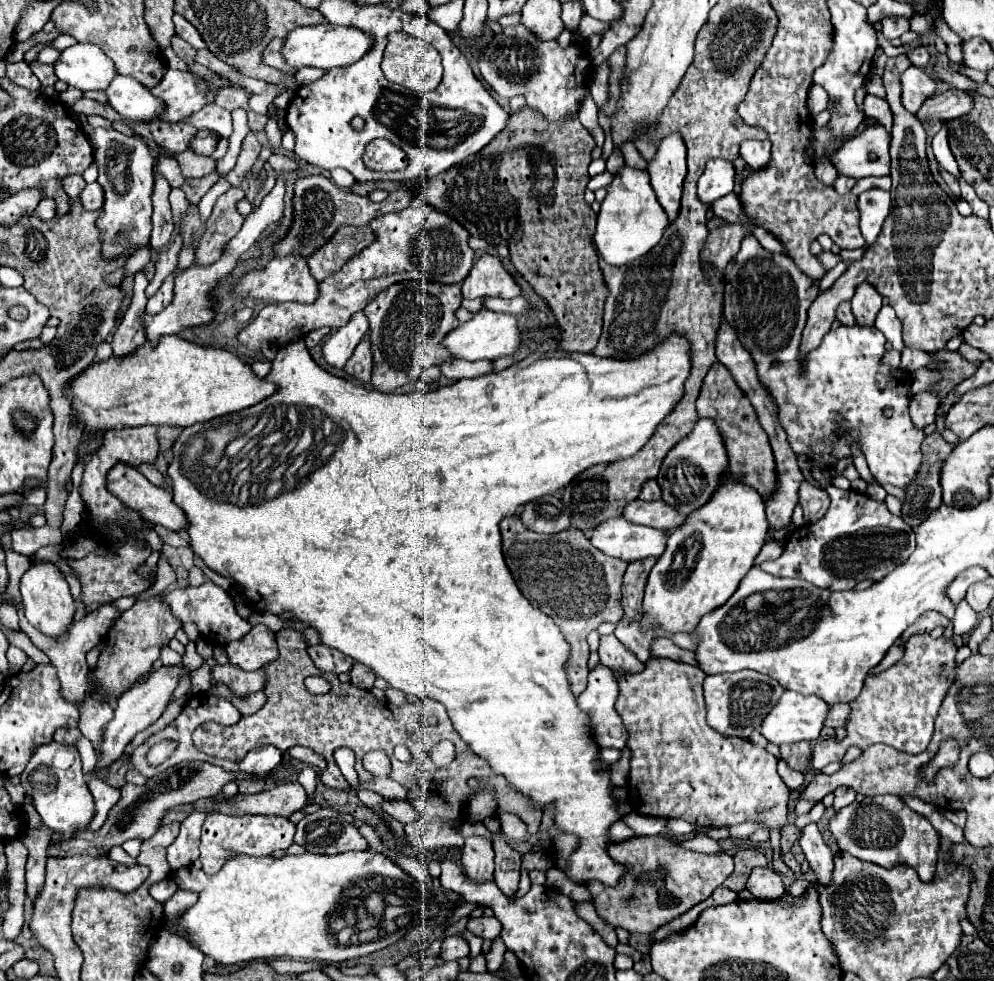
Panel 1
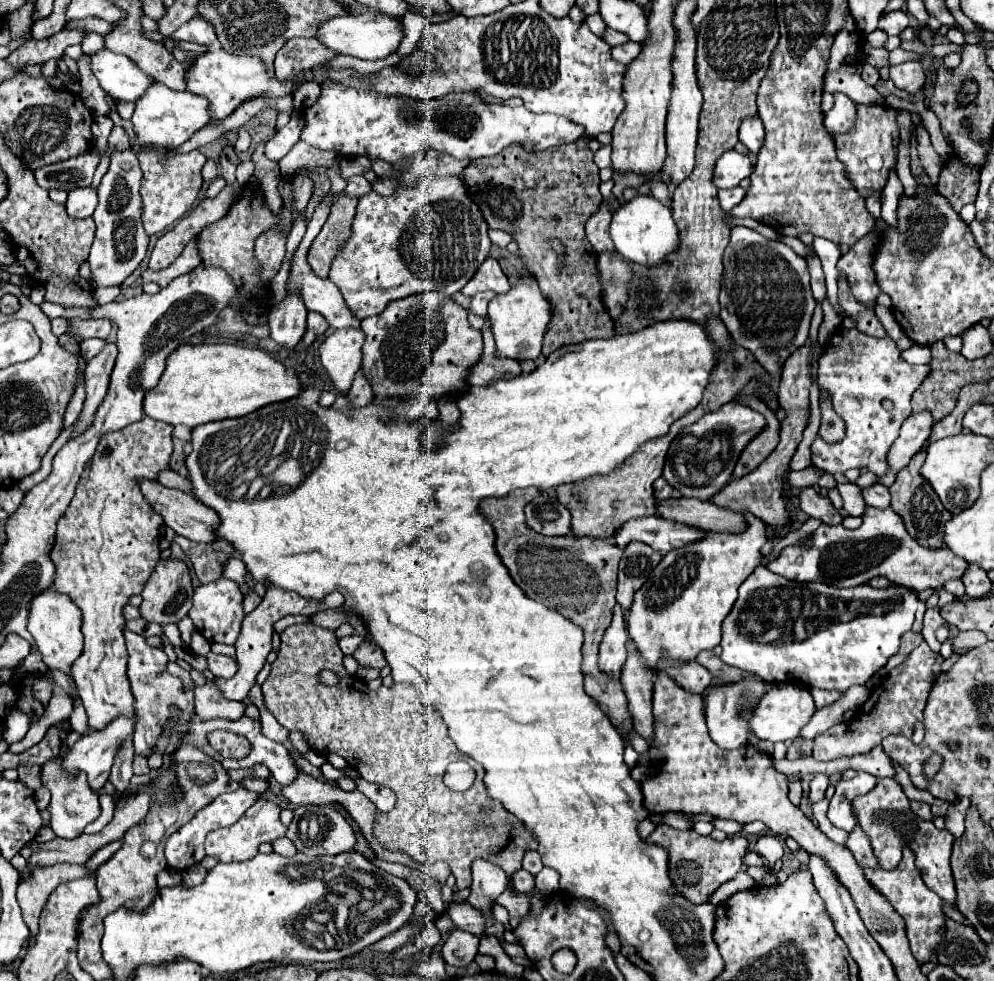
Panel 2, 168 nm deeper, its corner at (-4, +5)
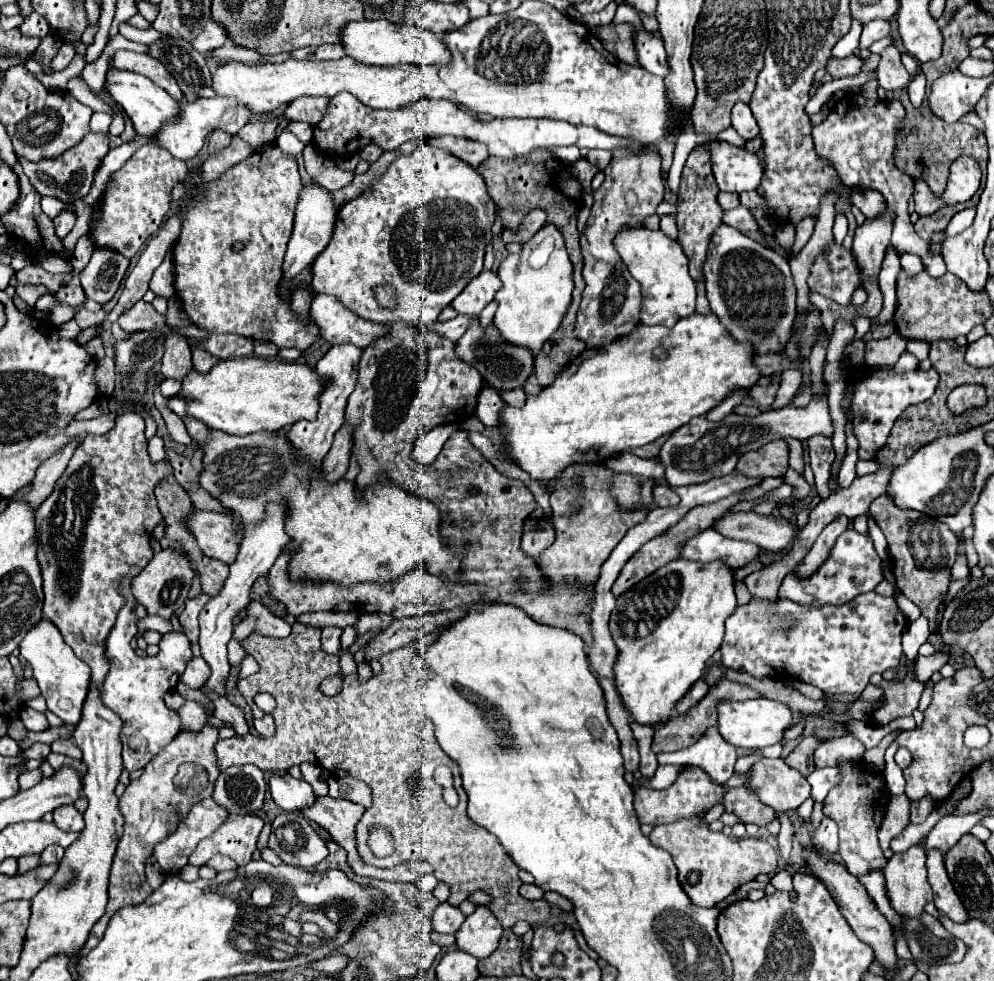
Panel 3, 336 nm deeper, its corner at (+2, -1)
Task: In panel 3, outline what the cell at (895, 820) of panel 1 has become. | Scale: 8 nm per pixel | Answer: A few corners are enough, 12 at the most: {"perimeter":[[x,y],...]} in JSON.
{"perimeter":[[930,850],[928,882],[936,908],[952,922],[968,922],[970,914],[944,868],[942,854]]}

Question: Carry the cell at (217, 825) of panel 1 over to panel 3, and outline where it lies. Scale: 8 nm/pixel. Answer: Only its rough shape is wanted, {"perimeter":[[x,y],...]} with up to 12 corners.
{"perimeter":[[228,816],[204,838],[188,864],[204,866],[216,854],[248,864],[264,820]]}

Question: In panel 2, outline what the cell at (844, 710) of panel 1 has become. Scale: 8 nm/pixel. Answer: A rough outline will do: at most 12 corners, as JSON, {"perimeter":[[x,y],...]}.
{"perimeter":[[812,688],[816,708],[832,706],[842,692]]}

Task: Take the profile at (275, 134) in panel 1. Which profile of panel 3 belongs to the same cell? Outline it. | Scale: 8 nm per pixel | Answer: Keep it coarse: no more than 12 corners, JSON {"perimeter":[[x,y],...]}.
{"perimeter":[[303,96],[290,102],[290,121],[316,126],[326,114],[328,97]]}

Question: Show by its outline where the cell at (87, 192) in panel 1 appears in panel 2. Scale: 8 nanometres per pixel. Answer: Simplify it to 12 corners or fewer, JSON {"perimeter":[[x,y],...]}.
{"perimeter":[[92,186],[70,190],[66,212],[92,216],[98,192]]}

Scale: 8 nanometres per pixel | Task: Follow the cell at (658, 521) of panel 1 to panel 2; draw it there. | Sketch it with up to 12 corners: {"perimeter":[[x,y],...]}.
{"perimeter":[[698,498],[656,502],[662,518],[742,532],[742,514]]}

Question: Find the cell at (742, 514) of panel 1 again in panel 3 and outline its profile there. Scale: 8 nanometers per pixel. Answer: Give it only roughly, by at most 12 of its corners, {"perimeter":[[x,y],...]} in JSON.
{"perimeter":[[674,560],[616,598],[614,684],[658,728],[704,676],[732,570]]}

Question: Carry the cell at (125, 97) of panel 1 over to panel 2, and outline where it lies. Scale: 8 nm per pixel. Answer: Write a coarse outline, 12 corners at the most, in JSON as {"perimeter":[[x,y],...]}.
{"perimeter":[[160,82],[134,104],[138,144],[178,148],[208,102]]}

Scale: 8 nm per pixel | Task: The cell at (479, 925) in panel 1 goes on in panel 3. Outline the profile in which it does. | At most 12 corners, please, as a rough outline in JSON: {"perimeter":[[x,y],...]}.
{"perimeter":[[448,902],[436,906],[432,928],[454,934],[466,916]]}

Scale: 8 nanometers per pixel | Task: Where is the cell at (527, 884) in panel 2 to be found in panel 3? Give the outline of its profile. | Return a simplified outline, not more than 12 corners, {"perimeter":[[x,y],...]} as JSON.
{"perimeter":[[522,884],[520,894],[528,900],[540,900],[544,890],[536,884]]}

